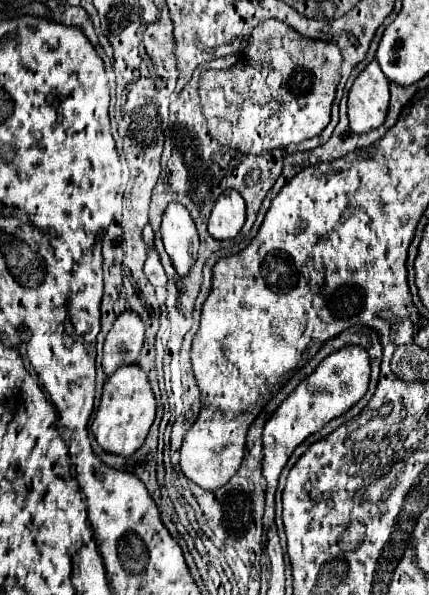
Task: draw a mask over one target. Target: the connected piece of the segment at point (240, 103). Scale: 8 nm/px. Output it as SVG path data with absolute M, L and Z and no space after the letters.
M270 19L260 23L252 31L250 43L234 67L226 71L208 69L202 73L200 97L204 117L208 119L208 131L222 145L238 147L252 155L316 137L330 123L330 109L340 81L340 63L342 55L336 43L302 37L282 21Z

